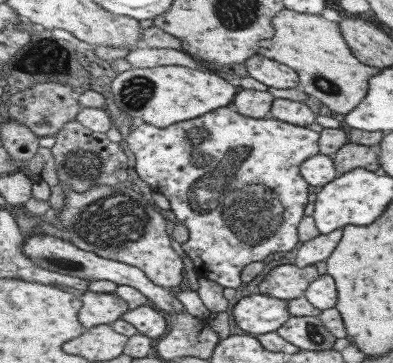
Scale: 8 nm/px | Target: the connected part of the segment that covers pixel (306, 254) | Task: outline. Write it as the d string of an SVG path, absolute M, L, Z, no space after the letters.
M335 229L327 234L318 234L316 237L303 241L302 245L296 249L294 265L296 267L312 266L318 261L325 261L330 253L336 248L338 240L341 238L341 229Z

